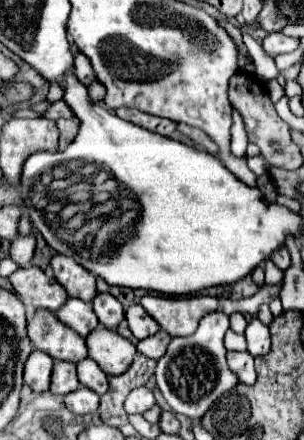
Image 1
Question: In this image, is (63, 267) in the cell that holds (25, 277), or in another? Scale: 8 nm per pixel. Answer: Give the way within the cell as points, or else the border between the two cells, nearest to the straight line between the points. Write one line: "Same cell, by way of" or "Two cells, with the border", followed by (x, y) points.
Two cells, with the border (54, 277), (66, 289), (66, 292), (68, 293), (69, 297)

